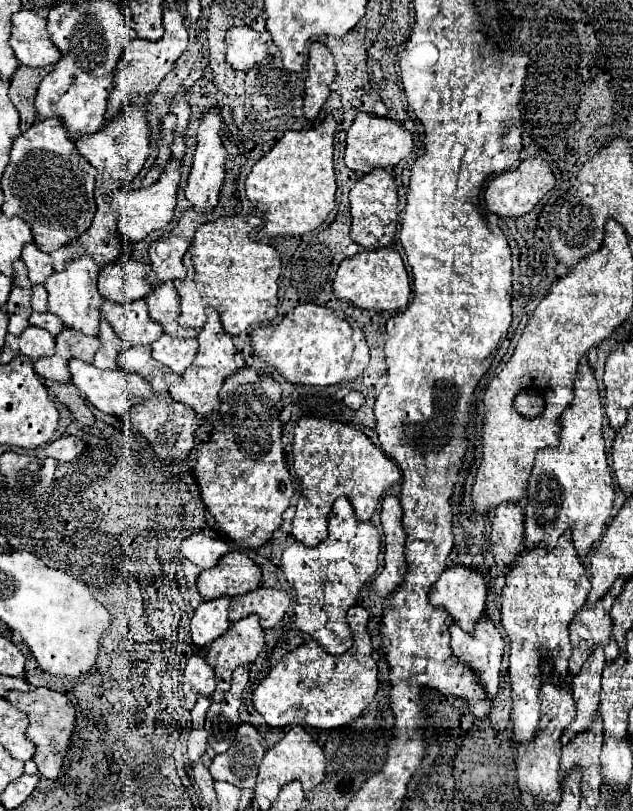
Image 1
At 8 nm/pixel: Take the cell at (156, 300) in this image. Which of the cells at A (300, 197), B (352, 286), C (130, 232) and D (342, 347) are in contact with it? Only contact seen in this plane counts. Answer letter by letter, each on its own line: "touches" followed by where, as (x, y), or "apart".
A: apart
B: apart
C: apart
D: apart

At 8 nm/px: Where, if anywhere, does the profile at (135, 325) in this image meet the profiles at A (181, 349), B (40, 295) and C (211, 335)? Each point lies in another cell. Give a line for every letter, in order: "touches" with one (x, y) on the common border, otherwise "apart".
A: touches (156, 339)
B: apart
C: apart

